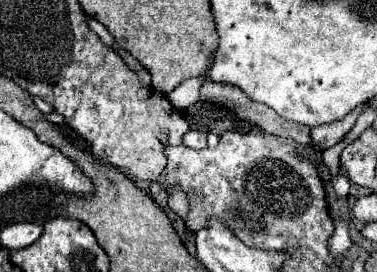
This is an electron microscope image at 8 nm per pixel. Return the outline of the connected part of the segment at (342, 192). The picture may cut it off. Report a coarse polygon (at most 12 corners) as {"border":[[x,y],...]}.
{"border":[[344,174],[332,180],[338,198],[348,198],[350,182]]}

